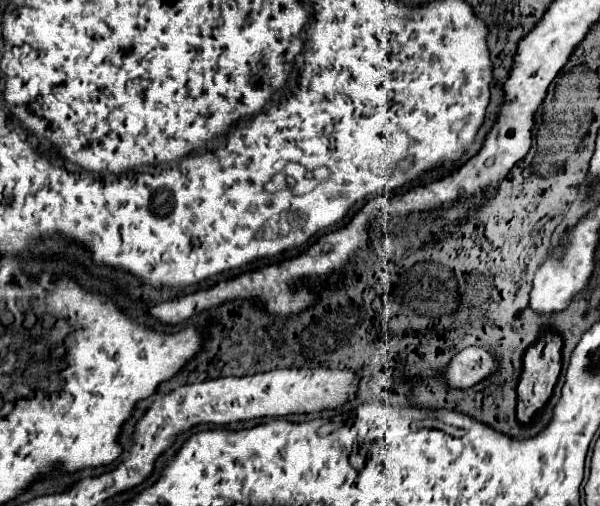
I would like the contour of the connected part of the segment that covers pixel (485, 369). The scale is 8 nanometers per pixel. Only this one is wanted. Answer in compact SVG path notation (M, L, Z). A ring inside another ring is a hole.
M468 346L450 360L444 378L454 388L468 388L486 378L492 370L496 370L494 358L480 346Z

